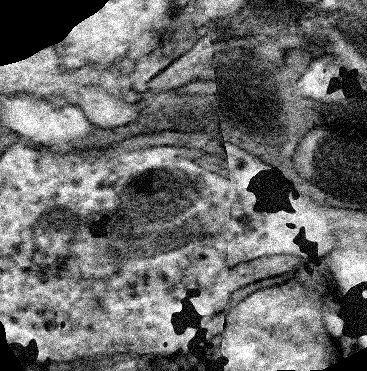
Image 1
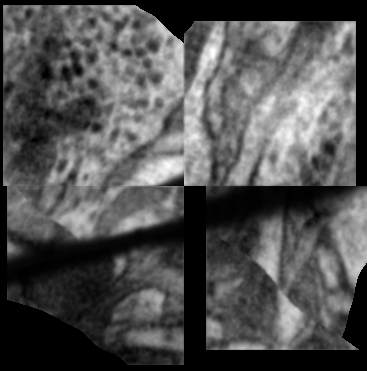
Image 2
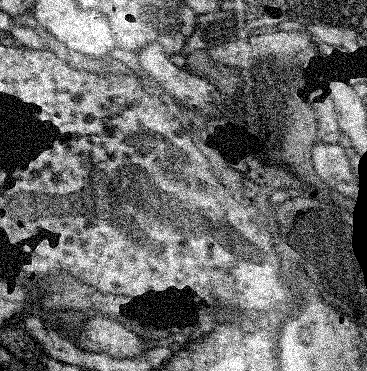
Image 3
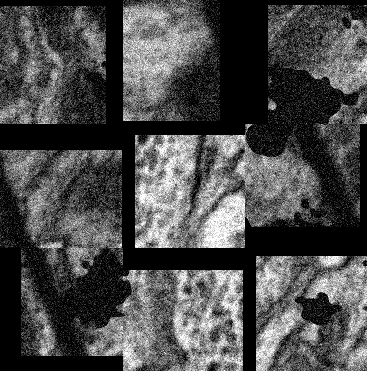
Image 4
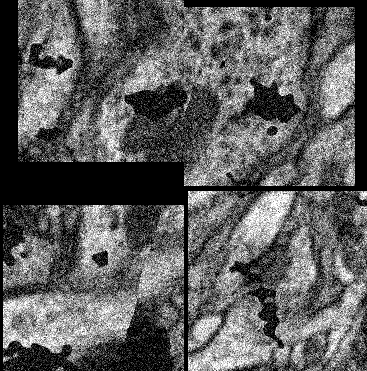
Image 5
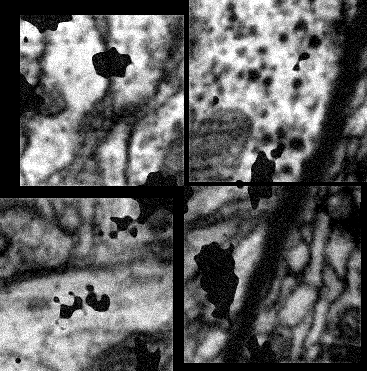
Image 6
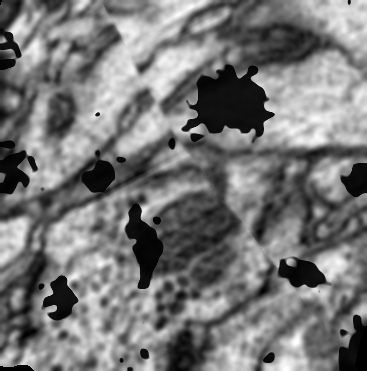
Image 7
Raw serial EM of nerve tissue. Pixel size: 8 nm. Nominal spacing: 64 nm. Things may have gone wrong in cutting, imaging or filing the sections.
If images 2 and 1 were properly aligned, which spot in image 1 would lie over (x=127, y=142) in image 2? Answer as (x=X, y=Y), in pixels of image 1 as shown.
(x=44, y=162)

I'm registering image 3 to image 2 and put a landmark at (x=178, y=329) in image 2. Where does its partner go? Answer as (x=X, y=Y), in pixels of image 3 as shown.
(x=344, y=122)

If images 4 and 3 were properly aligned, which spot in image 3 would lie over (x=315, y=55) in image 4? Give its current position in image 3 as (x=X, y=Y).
(x=182, y=194)

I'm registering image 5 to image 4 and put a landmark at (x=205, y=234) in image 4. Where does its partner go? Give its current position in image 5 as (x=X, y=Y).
(x=322, y=84)

